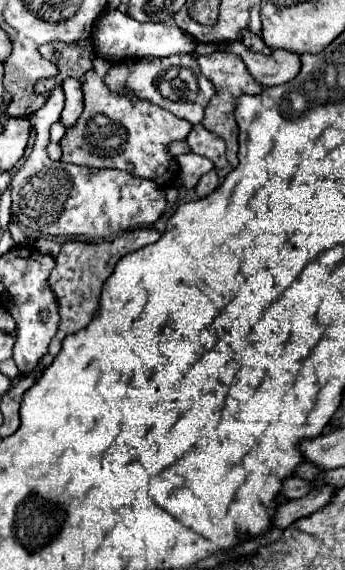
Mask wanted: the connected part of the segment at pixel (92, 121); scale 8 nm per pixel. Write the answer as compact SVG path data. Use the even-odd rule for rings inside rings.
M95 58L93 68L85 74L85 110L77 124L67 128L65 136L61 138L61 160L91 168L119 168L133 176L153 180L163 190L167 190L175 184L179 174L177 160L171 156L169 144L175 140L185 140L193 126L155 104L111 92L103 84L103 76L109 66L109 60Z

